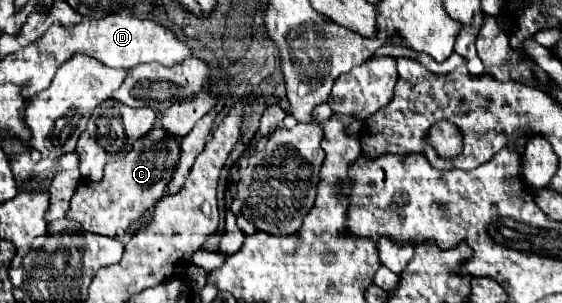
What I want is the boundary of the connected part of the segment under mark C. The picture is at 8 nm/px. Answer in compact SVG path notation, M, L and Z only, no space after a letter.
M155 127L149 135L133 143L133 151L123 159L105 165L105 177L101 183L81 181L75 195L71 197L71 207L67 219L77 221L85 231L115 237L121 231L127 231L131 223L149 215L151 207L163 195L171 173L179 163L179 145L171 135L161 127Z

